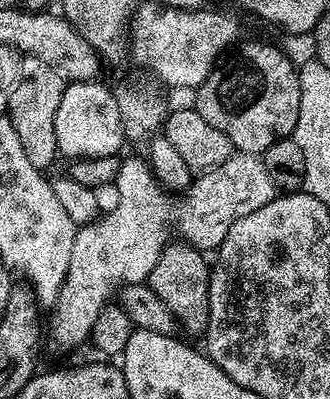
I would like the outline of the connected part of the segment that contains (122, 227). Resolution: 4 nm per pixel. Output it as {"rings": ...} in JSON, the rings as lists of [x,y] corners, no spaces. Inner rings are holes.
{"rings":[[[232,152],[231,157],[225,159],[225,163],[200,172],[183,194],[168,192],[153,176],[150,164],[140,157],[125,157],[120,162],[118,175],[113,182],[113,190],[119,196],[115,206],[108,213],[106,210],[89,224],[80,225],[75,230],[73,251],[69,251],[71,272],[65,275],[59,298],[50,310],[51,329],[55,332],[56,339],[67,349],[88,344],[99,310],[104,309],[124,286],[146,282],[153,271],[153,263],[157,263],[161,251],[169,243],[171,232],[179,231],[180,238],[200,252],[218,250],[225,239],[225,231],[229,231],[229,227],[233,227],[233,223],[237,223],[241,215],[249,215],[257,211],[257,207],[265,207],[265,203],[269,203],[277,195],[273,179],[269,179],[269,171],[265,171],[262,160],[253,153]]]}

